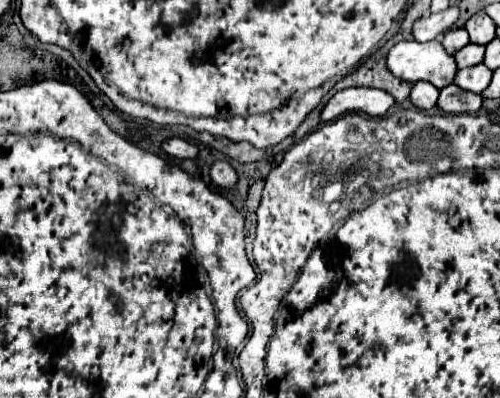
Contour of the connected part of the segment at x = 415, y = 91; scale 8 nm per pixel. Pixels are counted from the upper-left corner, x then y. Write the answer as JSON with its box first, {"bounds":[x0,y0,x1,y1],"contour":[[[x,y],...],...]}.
{"bounds":[409,82,439,110],"contour":[[[415,82],[409,94],[409,100],[419,108],[419,110],[429,110],[435,106],[439,96],[439,90],[431,82]]]}

